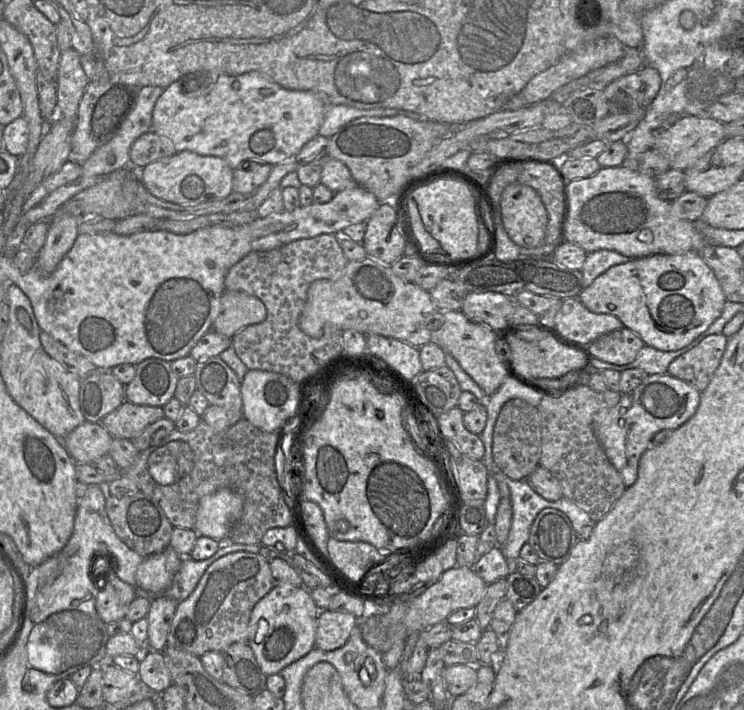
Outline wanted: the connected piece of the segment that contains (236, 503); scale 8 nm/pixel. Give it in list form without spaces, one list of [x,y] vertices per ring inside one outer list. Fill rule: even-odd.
[[[229,488],[202,497],[198,503],[194,531],[216,541],[227,540],[242,514],[244,496]]]

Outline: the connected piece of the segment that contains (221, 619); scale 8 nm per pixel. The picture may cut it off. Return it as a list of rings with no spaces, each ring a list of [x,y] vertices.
[[[237,551],[222,556],[205,570],[188,598],[178,604],[167,647],[200,657],[209,651],[223,652],[233,643],[247,643],[251,611],[272,588],[270,563],[261,555]]]

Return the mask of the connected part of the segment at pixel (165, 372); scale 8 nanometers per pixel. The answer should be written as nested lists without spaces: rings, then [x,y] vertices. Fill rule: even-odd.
[[[146,359],[136,366],[133,380],[125,386],[126,400],[137,405],[163,407],[174,397],[178,379],[170,362]]]

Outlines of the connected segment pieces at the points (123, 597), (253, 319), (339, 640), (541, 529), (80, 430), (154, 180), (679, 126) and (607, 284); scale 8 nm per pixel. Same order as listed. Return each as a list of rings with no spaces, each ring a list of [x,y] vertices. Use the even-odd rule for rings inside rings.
[[[113,570],[107,572],[101,583],[95,603],[99,617],[105,624],[124,619],[136,598],[136,588],[121,581]]]
[[[225,291],[212,330],[232,338],[246,326],[264,321],[266,316],[266,307],[258,298],[244,292]]]
[[[320,610],[317,617],[315,647],[334,651],[344,646],[358,619],[349,612]]]
[[[544,508],[535,517],[527,543],[535,550],[541,561],[562,564],[578,541],[568,516],[555,508]]]
[[[85,421],[61,441],[75,463],[92,464],[108,454],[113,437],[101,423]]]
[[[183,151],[143,167],[138,172],[138,179],[160,200],[180,206],[193,206],[229,196],[233,192],[233,174],[234,170],[220,157]]]
[[[681,116],[674,124],[663,128],[657,133],[653,148],[657,149],[667,158],[671,169],[685,171],[725,138],[724,124],[720,121],[709,117]]]
[[[688,251],[680,254],[655,254],[647,257],[630,259],[626,263],[611,266],[596,277],[591,285],[582,289],[578,295],[578,299],[593,313],[603,313],[617,317],[626,328],[638,335],[646,346],[653,347],[660,351],[676,351],[690,344],[721,315],[726,301],[720,283],[712,270],[705,264],[699,252],[696,251]]]

